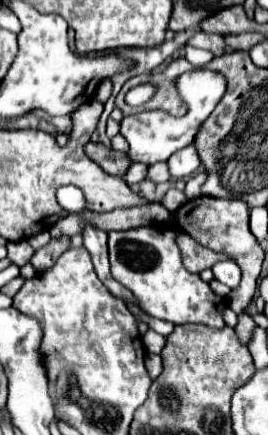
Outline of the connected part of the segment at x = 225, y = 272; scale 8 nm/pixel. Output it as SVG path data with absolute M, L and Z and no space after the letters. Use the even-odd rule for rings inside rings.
M230 259L216 263L212 267L212 273L214 273L214 277L218 281L222 281L224 285L228 285L230 289L236 289L238 283L240 283L240 267L234 261L230 261Z

